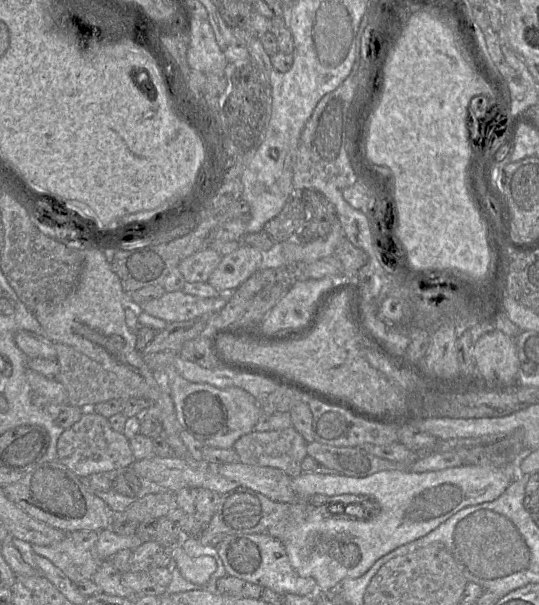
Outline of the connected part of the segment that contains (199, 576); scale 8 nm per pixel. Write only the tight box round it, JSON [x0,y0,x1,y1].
[172,548,217,586]

